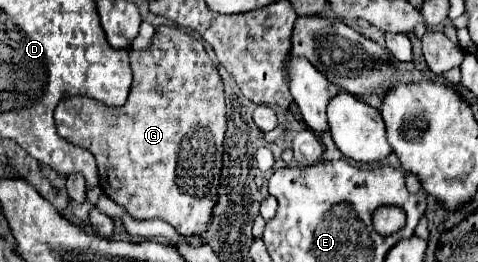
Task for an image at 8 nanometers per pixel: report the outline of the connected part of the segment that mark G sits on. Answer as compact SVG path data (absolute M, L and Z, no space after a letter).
M161 25L151 49L129 49L133 85L127 103L109 107L91 97L67 97L55 109L55 125L61 137L77 147L89 149L97 161L101 189L133 219L163 219L181 235L201 235L211 227L217 201L219 171L223 169L223 139L227 131L227 107L221 75L205 53L201 41Z

